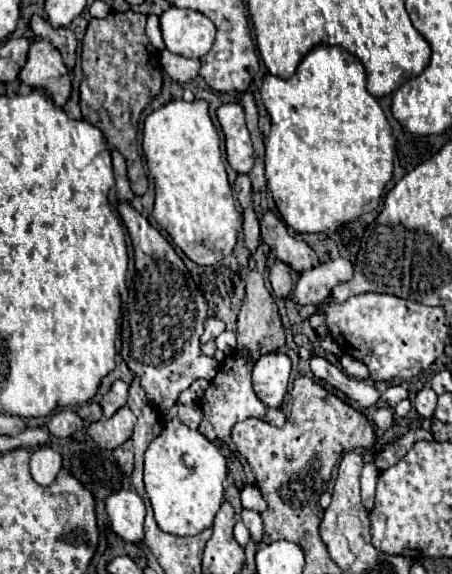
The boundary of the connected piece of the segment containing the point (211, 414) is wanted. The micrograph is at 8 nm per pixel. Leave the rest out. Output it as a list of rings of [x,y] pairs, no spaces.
[[[251,353],[237,355],[237,357],[227,357],[221,363],[219,373],[215,375],[215,379],[209,383],[209,387],[207,387],[207,391],[203,393],[203,399],[201,399],[201,409],[205,413],[205,419],[199,425],[199,431],[209,441],[229,439],[231,427],[237,421],[243,421],[247,417],[257,417],[257,419],[263,419],[263,421],[267,421],[271,425],[279,425],[279,427],[285,423],[283,409],[271,409],[263,401],[259,401],[259,397],[255,395],[253,385],[251,385],[251,371],[253,371]]]

